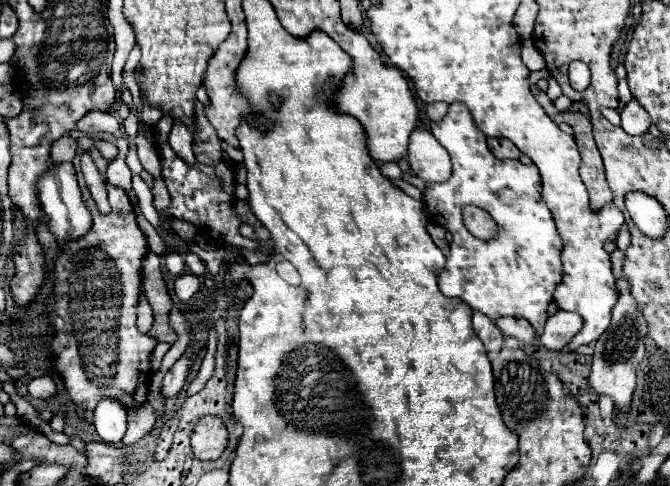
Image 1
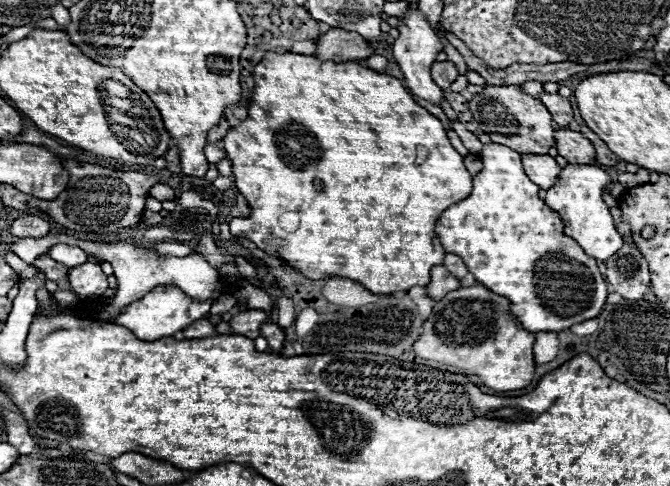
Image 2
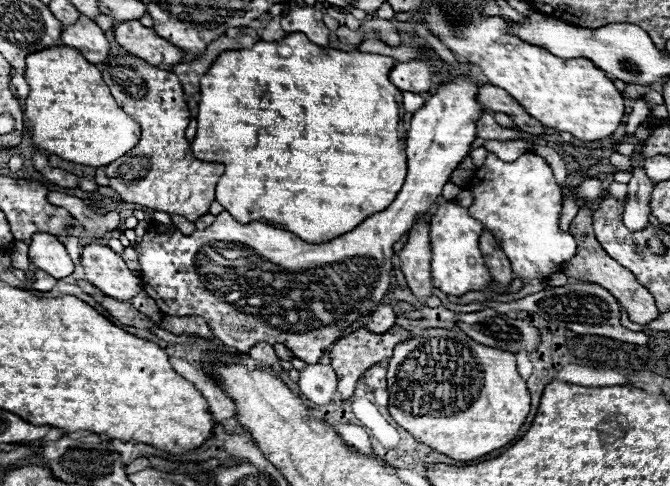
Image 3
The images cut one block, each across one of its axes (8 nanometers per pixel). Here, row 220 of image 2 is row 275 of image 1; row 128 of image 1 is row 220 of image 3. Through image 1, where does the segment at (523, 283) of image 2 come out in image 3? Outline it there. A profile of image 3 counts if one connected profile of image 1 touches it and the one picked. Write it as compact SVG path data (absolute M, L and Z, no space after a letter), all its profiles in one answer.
M444 202L436 214L430 218L430 242L432 242L432 282L444 294L464 296L472 290L486 290L492 286L492 274L484 262L484 256L478 246L478 238L484 230L484 224L468 214L468 208L462 208L452 202Z

